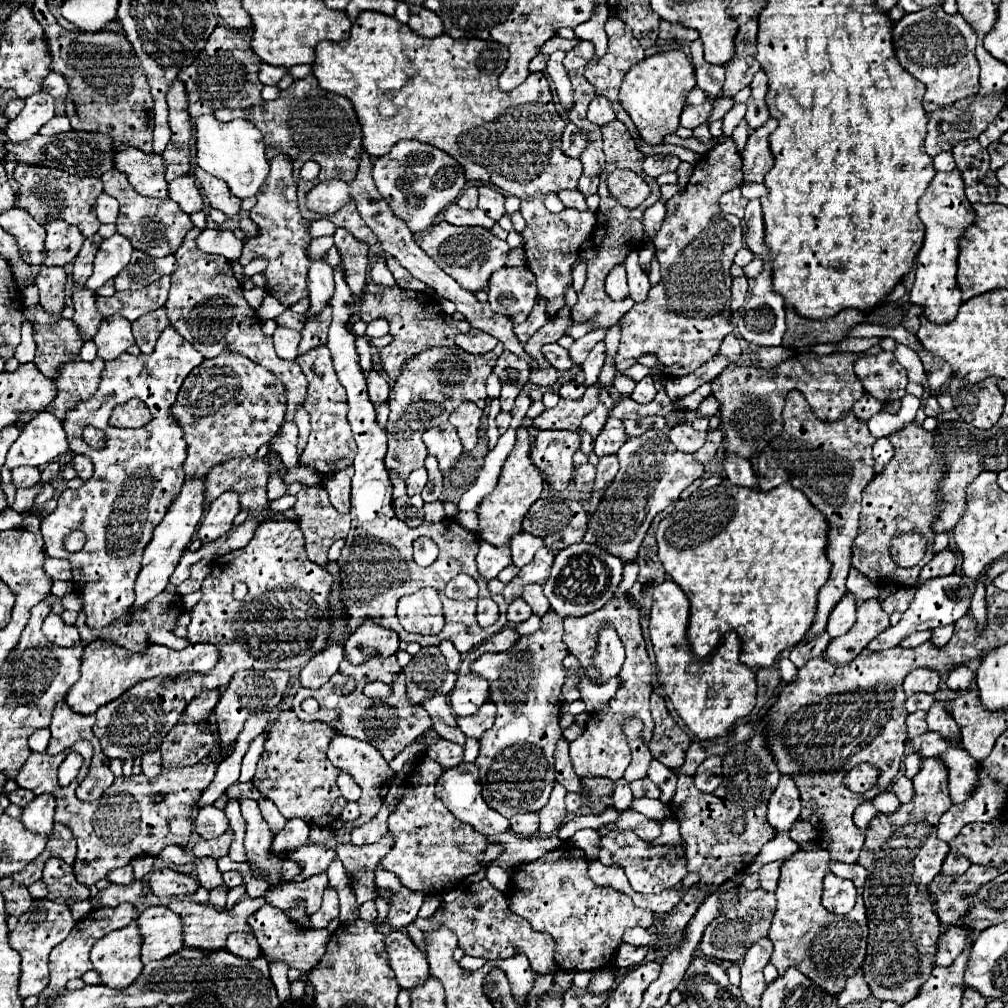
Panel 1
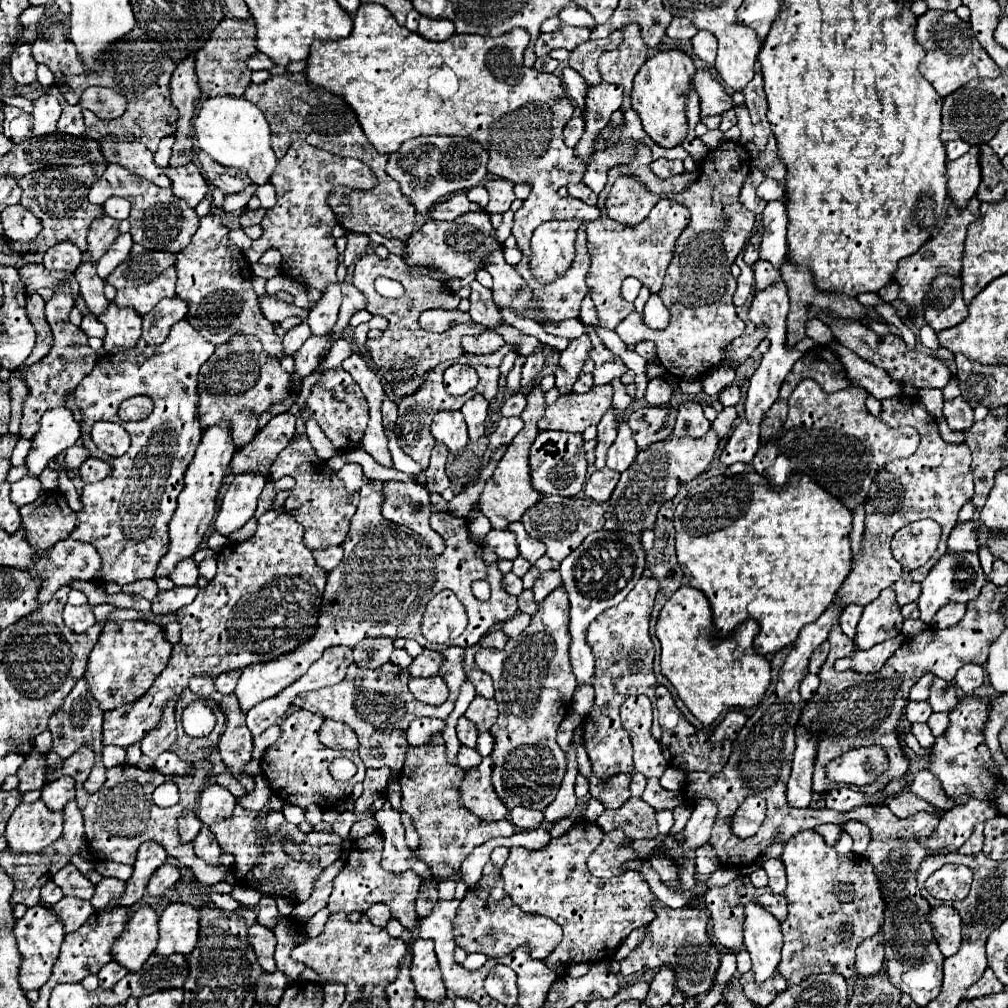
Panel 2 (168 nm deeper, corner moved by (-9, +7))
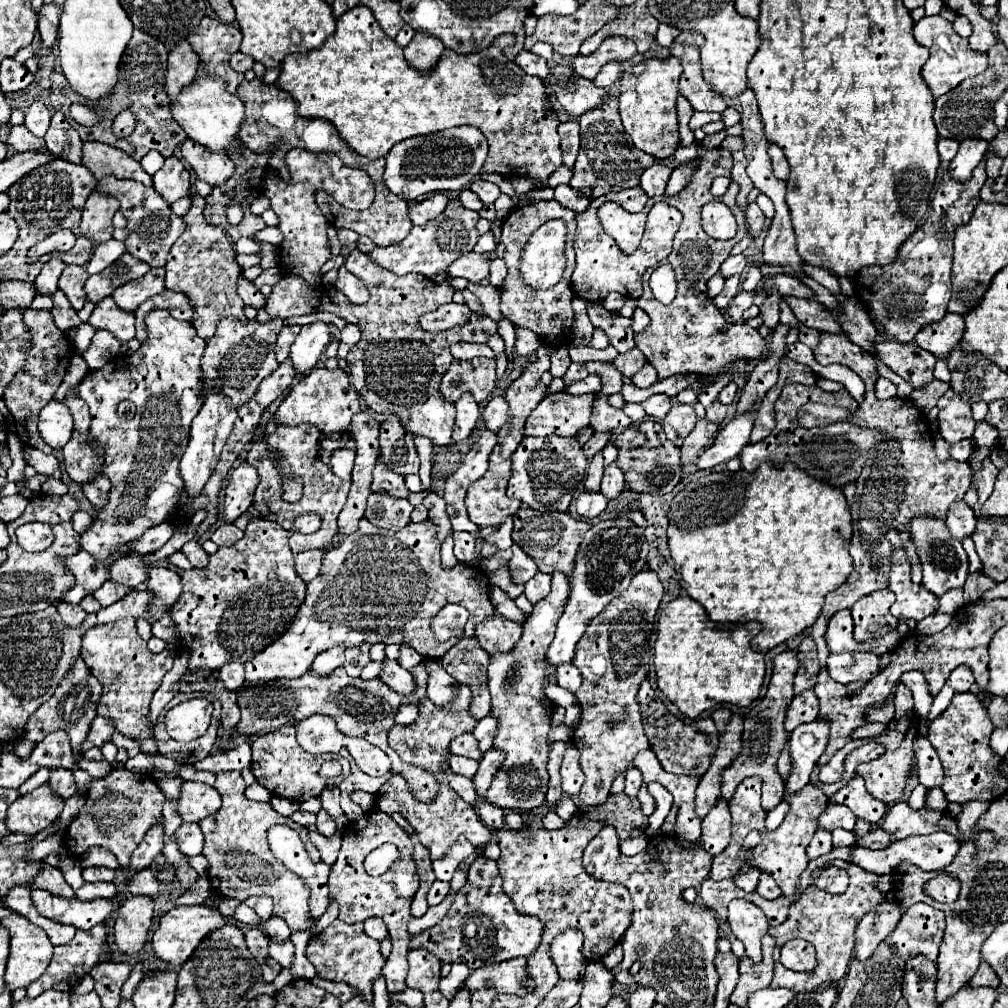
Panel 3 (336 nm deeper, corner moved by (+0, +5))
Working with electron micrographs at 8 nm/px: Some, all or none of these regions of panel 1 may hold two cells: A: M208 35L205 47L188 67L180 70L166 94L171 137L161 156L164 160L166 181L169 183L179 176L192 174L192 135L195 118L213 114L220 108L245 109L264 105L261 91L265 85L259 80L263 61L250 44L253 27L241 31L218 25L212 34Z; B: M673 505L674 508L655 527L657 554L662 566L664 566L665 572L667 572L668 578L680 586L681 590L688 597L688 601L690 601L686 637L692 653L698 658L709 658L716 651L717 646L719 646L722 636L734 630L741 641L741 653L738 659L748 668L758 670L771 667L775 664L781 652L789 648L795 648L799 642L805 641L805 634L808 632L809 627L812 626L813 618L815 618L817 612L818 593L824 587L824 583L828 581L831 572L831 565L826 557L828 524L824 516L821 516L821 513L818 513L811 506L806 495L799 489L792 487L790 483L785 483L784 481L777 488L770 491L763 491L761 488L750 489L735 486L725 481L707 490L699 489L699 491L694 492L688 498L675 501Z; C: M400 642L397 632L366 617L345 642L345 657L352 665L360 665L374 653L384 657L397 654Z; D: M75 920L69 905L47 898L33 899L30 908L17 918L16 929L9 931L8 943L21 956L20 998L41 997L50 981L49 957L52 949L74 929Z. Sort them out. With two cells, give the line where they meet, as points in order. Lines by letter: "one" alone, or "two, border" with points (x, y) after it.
A: two, border (176, 79), (183, 83), (188, 105), (187, 112), (194, 119)
B: one
C: one
D: one

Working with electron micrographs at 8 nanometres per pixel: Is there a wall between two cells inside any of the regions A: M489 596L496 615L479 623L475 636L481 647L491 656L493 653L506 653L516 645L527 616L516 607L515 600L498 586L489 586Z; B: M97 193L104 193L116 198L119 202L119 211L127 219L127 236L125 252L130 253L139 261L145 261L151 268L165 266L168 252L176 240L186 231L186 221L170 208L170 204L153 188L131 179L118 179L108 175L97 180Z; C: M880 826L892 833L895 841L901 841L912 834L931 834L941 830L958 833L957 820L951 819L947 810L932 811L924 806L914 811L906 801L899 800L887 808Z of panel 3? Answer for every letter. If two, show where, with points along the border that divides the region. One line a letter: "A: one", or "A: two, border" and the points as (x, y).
A: two, border (496, 615), (517, 620), (521, 624)
B: one
C: one

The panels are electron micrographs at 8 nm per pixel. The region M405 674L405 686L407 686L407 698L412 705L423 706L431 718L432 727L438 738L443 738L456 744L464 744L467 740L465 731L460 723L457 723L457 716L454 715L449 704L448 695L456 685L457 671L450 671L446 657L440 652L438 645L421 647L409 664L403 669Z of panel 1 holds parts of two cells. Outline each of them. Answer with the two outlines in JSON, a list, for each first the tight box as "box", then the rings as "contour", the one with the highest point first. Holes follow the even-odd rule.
[{"box":[403,645,457,705],"contour":[[[438,645],[421,647],[403,671],[412,705],[421,705],[435,693],[448,696],[456,685],[457,671],[450,671]]]},{"box":[421,693,467,744],"contour":[[[435,693],[424,699],[421,706],[426,709],[431,718],[432,727],[438,738],[443,738],[456,744],[464,744],[467,740],[465,731],[460,723],[457,723],[457,716],[454,715],[447,695]]]}]

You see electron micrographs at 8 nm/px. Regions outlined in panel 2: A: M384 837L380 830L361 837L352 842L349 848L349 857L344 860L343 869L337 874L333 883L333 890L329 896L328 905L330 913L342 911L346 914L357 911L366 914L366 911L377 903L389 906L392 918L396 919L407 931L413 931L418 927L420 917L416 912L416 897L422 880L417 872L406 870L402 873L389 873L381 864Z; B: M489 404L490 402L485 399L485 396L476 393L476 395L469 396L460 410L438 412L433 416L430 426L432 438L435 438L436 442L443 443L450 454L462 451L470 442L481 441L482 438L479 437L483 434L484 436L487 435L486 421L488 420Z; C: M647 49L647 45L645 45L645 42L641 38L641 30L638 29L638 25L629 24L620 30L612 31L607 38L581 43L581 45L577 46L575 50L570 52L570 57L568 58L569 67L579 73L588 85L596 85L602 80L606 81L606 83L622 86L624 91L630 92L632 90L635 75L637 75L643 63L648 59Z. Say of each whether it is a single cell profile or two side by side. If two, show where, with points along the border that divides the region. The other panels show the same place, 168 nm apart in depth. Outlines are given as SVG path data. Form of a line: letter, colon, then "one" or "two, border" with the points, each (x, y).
A: one
B: two, border (460, 409), (465, 425), (470, 441)
C: two, border (620, 29), (621, 41), (618, 47), (606, 50), (597, 60), (597, 70), (602, 79)

